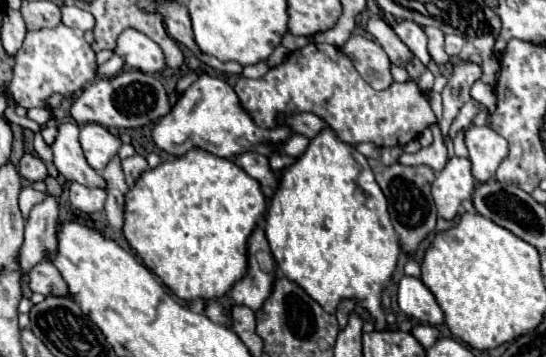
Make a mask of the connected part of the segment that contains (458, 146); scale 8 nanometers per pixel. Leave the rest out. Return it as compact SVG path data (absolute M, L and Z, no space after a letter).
M473 124L469 125L467 128L461 130L455 139L453 140L454 145L454 154L457 157L468 157L468 150L464 142L465 132L472 126Z

